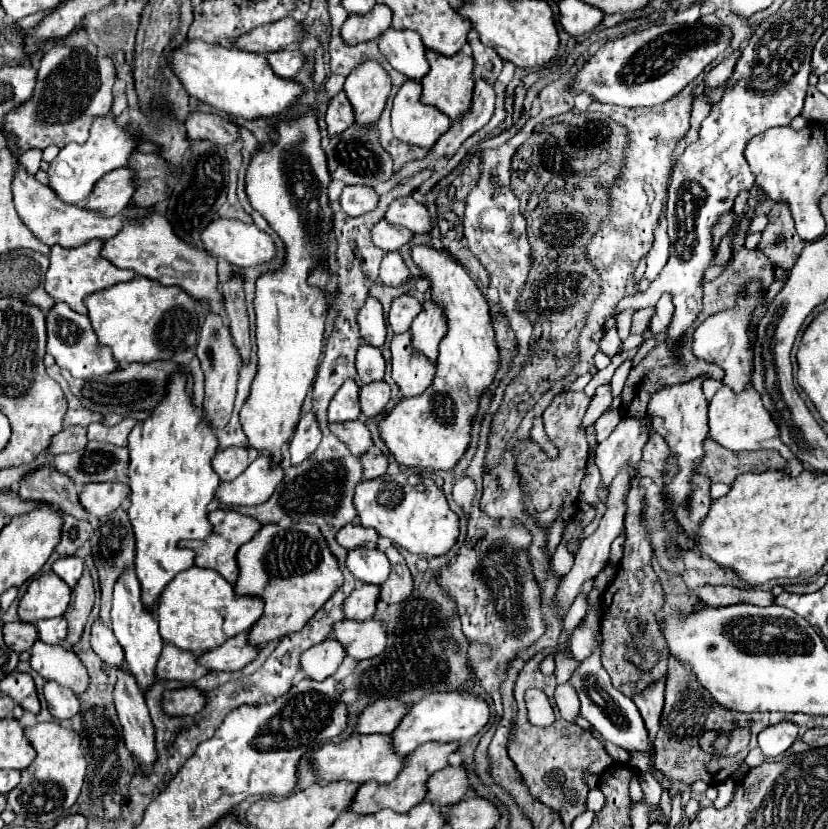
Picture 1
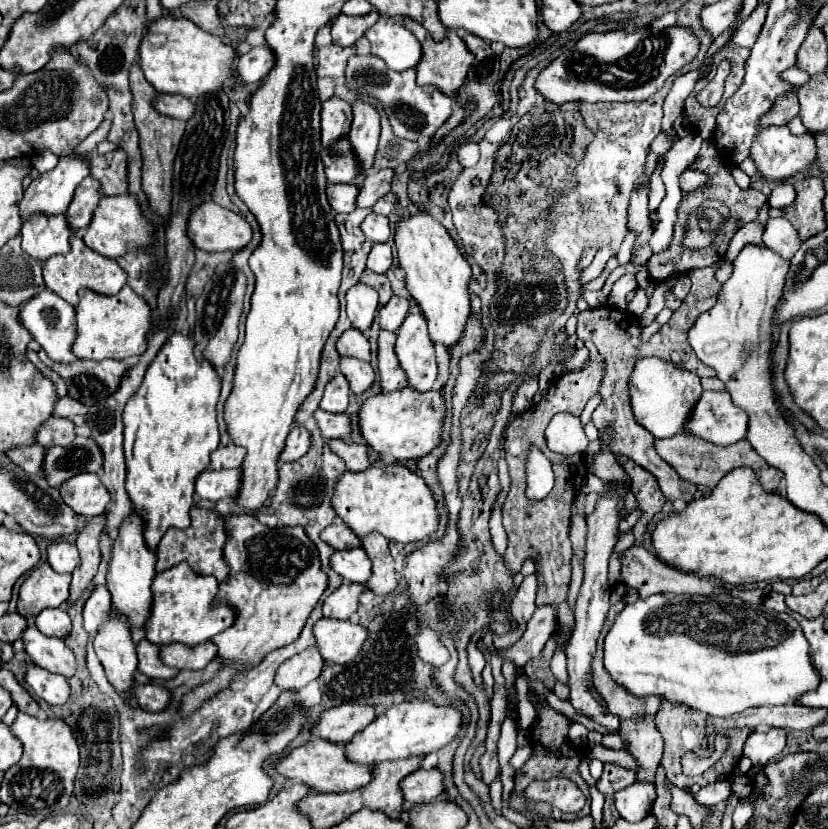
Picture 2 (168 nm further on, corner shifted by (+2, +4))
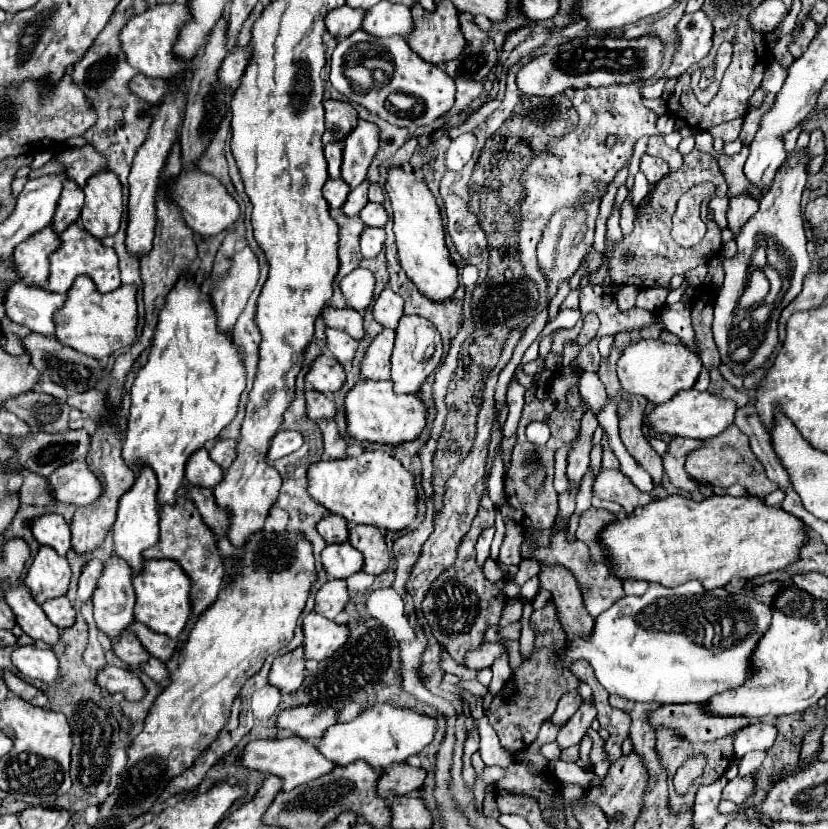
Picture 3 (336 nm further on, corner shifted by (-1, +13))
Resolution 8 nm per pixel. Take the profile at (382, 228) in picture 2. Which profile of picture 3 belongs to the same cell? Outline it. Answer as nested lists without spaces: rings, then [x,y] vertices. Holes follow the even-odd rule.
[[[368,203],[364,209],[362,209],[362,221],[364,225],[368,227],[384,227],[386,221],[388,221],[388,215],[386,215],[386,209],[378,203]]]

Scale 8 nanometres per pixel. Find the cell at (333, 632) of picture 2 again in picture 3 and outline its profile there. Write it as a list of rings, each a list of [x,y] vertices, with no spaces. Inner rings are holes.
[[[314,611],[304,617],[302,631],[304,631],[304,641],[302,641],[304,657],[316,661],[330,657],[334,651],[338,651],[350,635],[348,627],[338,625]]]

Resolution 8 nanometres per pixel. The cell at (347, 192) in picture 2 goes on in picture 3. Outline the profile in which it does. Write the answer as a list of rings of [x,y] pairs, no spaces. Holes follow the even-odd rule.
[[[328,179],[324,183],[324,199],[328,201],[330,209],[338,209],[344,205],[348,193],[350,193],[350,187],[346,185],[344,179]]]

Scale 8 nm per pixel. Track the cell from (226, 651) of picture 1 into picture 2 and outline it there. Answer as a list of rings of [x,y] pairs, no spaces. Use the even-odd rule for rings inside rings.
[[[211,640],[197,646],[185,644],[161,646],[161,660],[167,666],[179,670],[203,670],[209,662],[213,662],[213,658],[217,658],[217,646],[213,646]]]

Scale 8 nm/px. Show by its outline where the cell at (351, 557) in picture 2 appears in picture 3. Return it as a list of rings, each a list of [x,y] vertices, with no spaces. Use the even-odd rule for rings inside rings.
[[[348,541],[326,545],[320,559],[322,559],[322,567],[332,579],[348,579],[350,575],[358,573],[364,563],[362,553],[352,545],[348,545]]]

